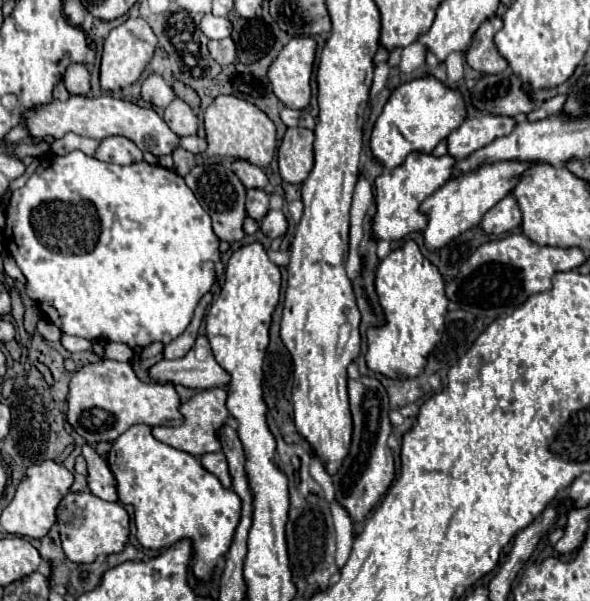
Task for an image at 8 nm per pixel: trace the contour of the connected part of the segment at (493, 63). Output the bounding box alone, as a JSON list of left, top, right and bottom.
[465,16,509,74]

